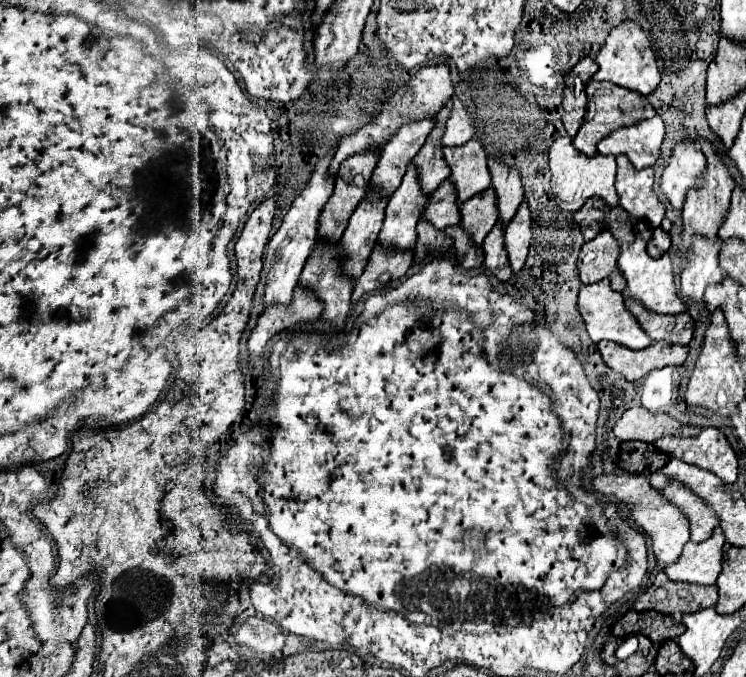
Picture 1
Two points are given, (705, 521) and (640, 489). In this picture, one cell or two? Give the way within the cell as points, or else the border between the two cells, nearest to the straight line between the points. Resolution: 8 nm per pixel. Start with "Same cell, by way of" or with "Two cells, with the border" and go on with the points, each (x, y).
Two cells, with the border (649, 476), (650, 485), (671, 504), (674, 504), (674, 507), (677, 507), (688, 519), (690, 540)

